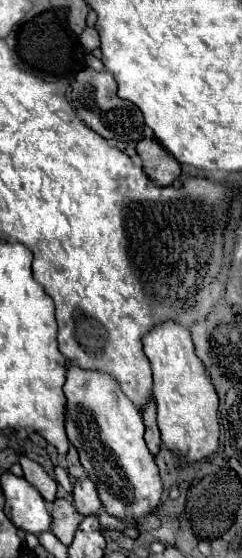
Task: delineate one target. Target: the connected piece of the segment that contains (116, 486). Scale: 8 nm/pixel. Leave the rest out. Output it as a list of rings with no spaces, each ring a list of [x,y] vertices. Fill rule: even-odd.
[[[76,365],[68,367],[64,395],[68,399],[68,405],[66,405],[68,441],[78,449],[80,463],[88,471],[88,477],[94,481],[106,513],[110,513],[112,517],[120,521],[126,521],[126,529],[122,531],[122,535],[136,539],[140,521],[146,515],[156,511],[160,497],[162,497],[162,479],[158,475],[154,457],[144,443],[144,423],[142,423],[140,411],[128,401],[128,397],[124,397],[124,393],[118,389],[118,383],[110,379],[106,373],[84,371]]]

